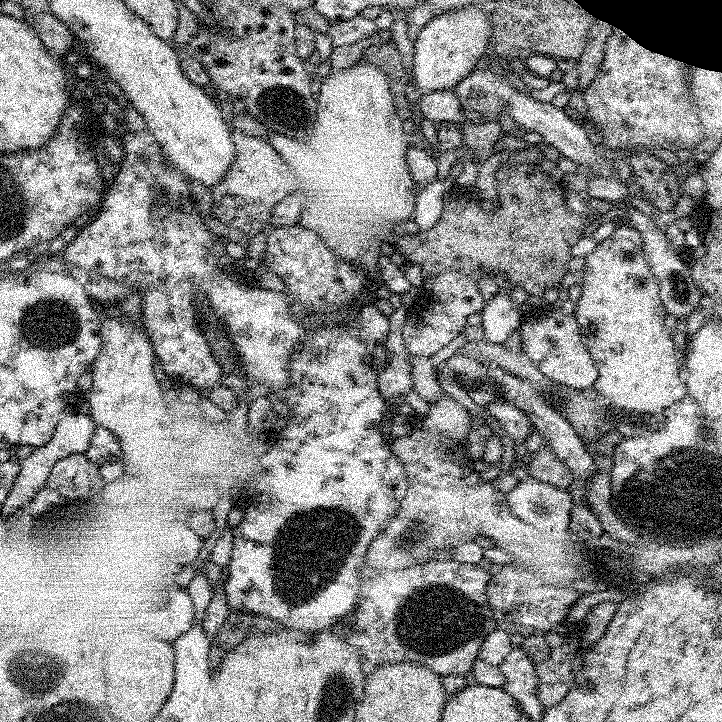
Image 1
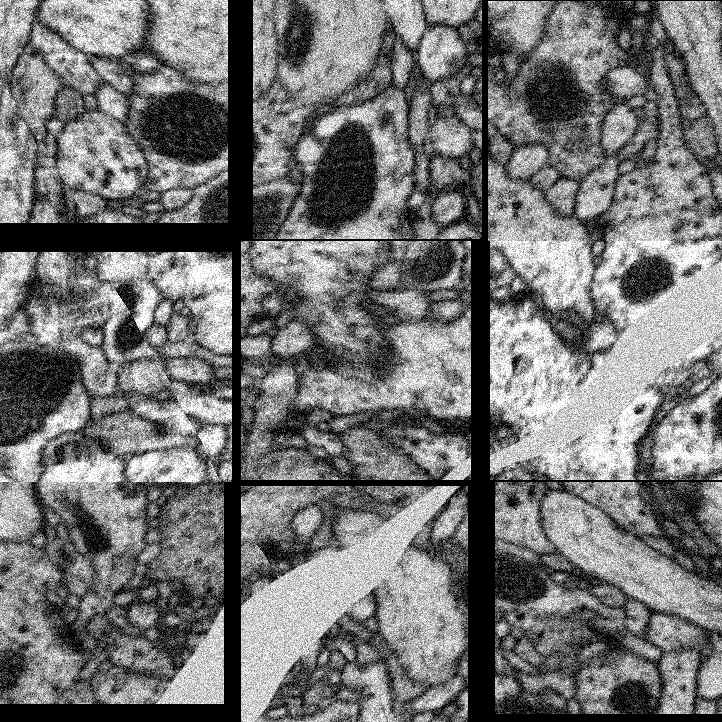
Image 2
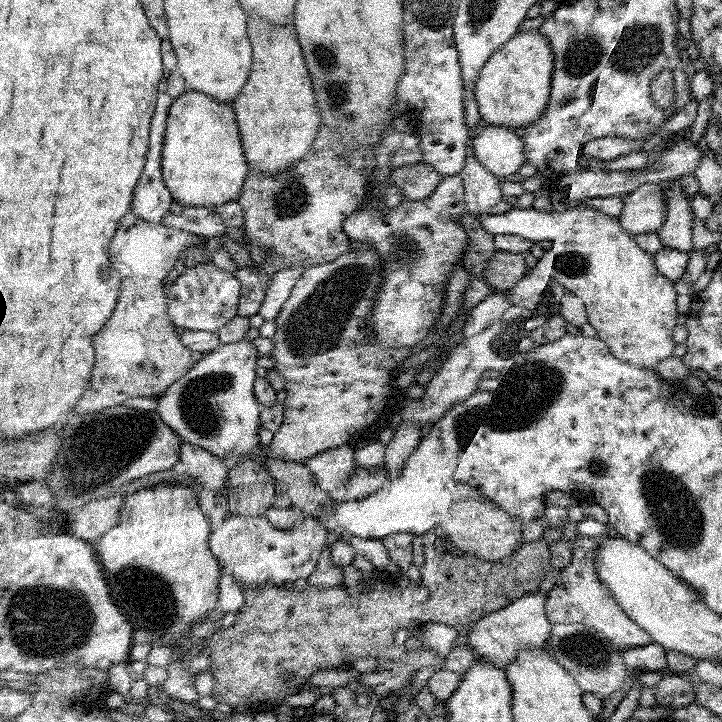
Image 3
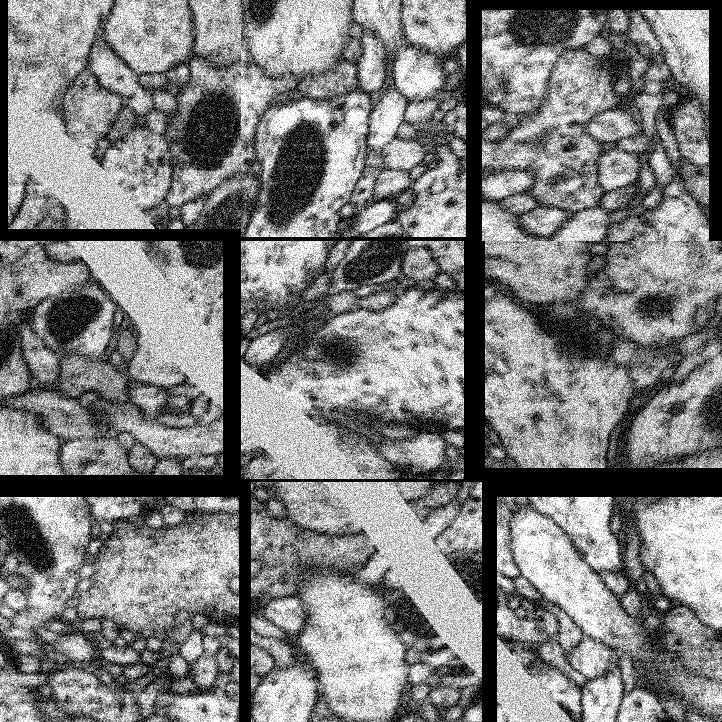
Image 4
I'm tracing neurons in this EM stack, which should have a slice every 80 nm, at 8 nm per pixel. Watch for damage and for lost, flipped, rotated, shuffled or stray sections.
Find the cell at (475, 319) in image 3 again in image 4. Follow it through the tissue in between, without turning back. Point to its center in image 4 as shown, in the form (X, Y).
(377, 215)

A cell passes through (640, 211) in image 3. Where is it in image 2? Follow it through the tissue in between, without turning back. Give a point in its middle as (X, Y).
(525, 161)

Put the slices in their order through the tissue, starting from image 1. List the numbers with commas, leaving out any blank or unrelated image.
1, 2, 4, 3

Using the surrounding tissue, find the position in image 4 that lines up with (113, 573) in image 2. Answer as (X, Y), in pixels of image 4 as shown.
(55, 598)

